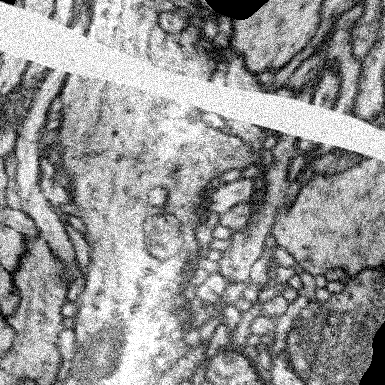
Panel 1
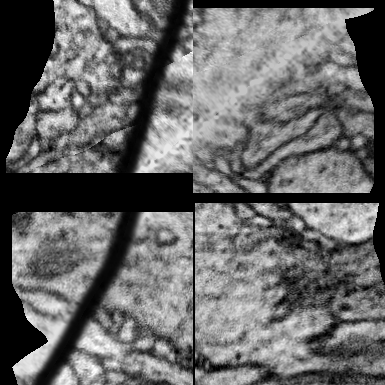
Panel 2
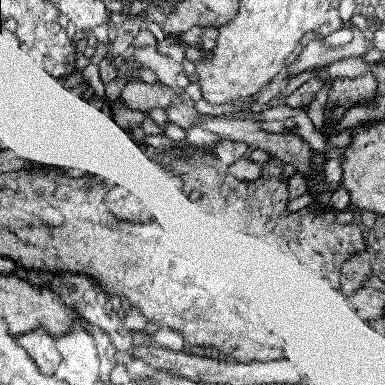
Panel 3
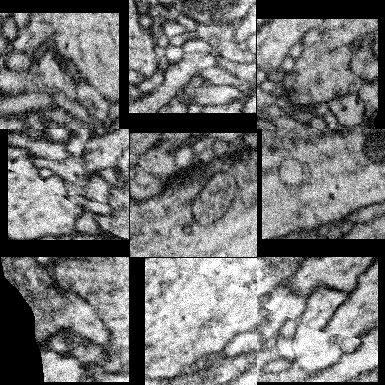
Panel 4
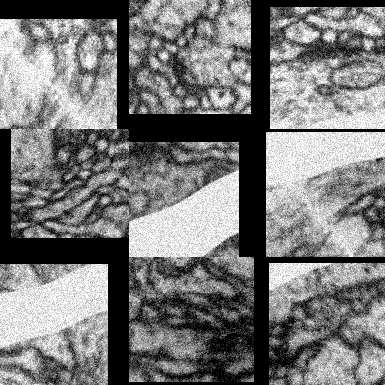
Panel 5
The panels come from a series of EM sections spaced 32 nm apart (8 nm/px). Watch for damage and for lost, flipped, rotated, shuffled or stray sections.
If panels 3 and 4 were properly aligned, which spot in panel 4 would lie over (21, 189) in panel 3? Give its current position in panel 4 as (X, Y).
(310, 136)

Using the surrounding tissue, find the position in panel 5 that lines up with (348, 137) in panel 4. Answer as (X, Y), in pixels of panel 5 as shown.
(192, 170)

